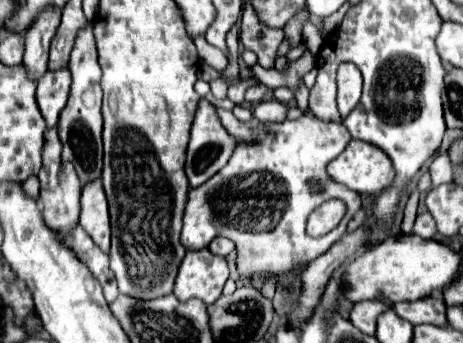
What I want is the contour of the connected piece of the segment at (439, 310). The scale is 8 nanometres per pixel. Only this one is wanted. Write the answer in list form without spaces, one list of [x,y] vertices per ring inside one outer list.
[[[428,296],[424,300],[416,302],[400,302],[392,306],[394,312],[408,320],[410,324],[434,324],[434,326],[446,326],[446,306],[444,300],[438,296]]]

